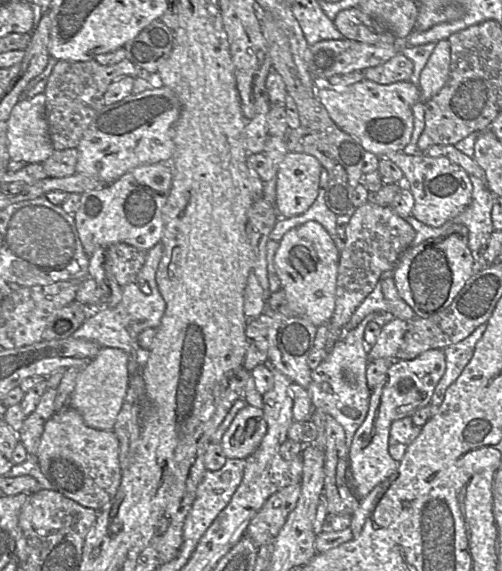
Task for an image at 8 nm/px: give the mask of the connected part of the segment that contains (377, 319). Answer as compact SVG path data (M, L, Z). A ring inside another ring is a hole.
M374 312L367 315L356 328L344 331L340 335L339 340L327 357L311 372L312 380L307 389L313 408L315 411L331 415L343 427L348 440L348 450L352 437L367 415L372 391L366 382L366 370L369 363L368 350L370 346L364 340L365 327L371 321L383 327L394 318L395 316L391 312ZM322 382L328 382L331 385L332 391L330 393L326 393L321 389ZM343 407L357 410L359 416L352 418L345 415L342 412Z

